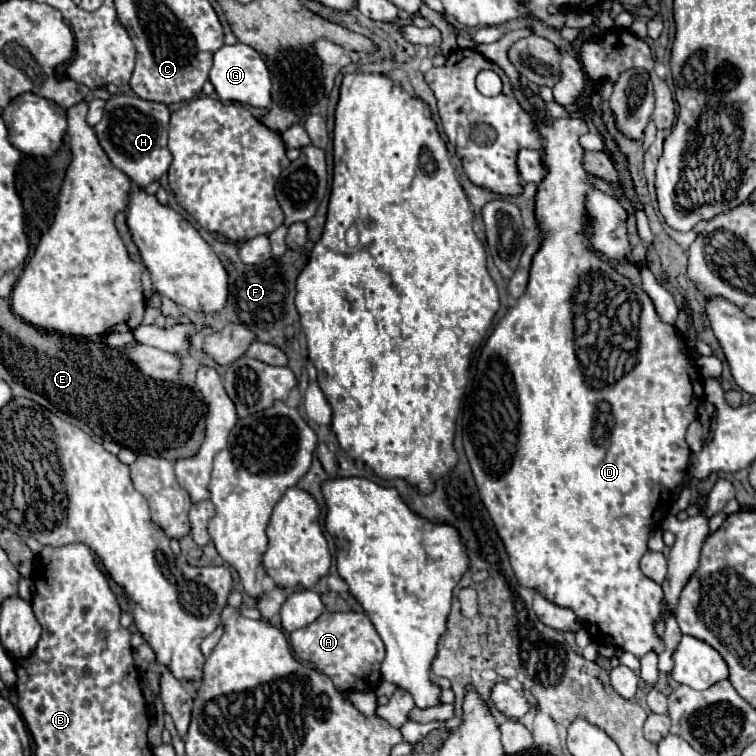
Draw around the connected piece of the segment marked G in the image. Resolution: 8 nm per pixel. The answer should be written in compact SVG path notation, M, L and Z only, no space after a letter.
M241 42L233 46L221 46L215 52L213 68L209 72L209 80L215 86L215 92L219 94L219 100L223 102L241 102L255 108L271 108L271 78L265 62L261 60L259 52L251 46L245 46Z

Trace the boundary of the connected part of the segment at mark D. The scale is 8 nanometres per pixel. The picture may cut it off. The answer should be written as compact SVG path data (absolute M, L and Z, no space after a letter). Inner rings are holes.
M557 118L557 120L545 120L545 124L539 124L539 134L545 140L545 152L543 162L549 170L547 178L539 184L537 190L537 218L541 222L541 230L545 234L539 252L533 258L531 264L531 276L527 292L517 300L517 304L499 320L493 334L489 336L487 344L481 350L479 362L477 362L477 376L473 380L473 386L467 394L465 408L463 408L463 446L465 454L469 458L473 478L477 482L479 496L495 524L495 530L499 538L505 544L511 568L515 572L515 578L519 586L537 590L541 596L545 596L549 602L561 608L569 608L577 614L581 624L587 628L589 636L597 644L609 644L615 648L621 648L625 652L631 652L633 656L641 658L651 648L663 650L663 640L657 638L653 630L653 622L659 618L661 598L663 590L657 582L649 580L639 570L639 560L647 552L647 538L649 532L655 530L667 510L669 510L669 492L677 484L681 484L687 466L691 450L685 442L687 426L697 418L697 408L705 400L703 394L703 378L693 366L691 358L687 356L687 348L683 338L673 330L673 326L663 324L653 308L653 302L643 292L641 286L631 284L627 278L623 278L617 270L613 270L609 264L601 262L595 252L591 250L583 226L587 222L583 198L587 190L591 188L593 176L589 176L583 170L583 148L579 146L579 136L587 134L587 122L581 118ZM589 330L595 330L597 334L589 334Z

